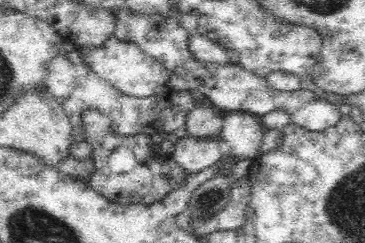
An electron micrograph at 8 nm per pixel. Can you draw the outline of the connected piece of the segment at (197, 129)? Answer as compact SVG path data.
M200 98L187 115L188 135L196 139L220 138L224 115L224 112Z

